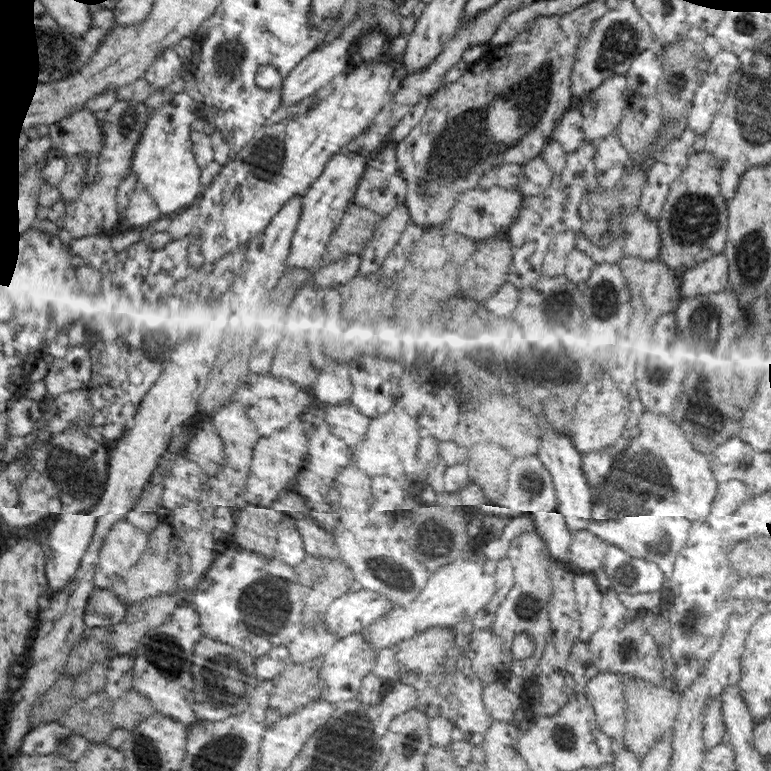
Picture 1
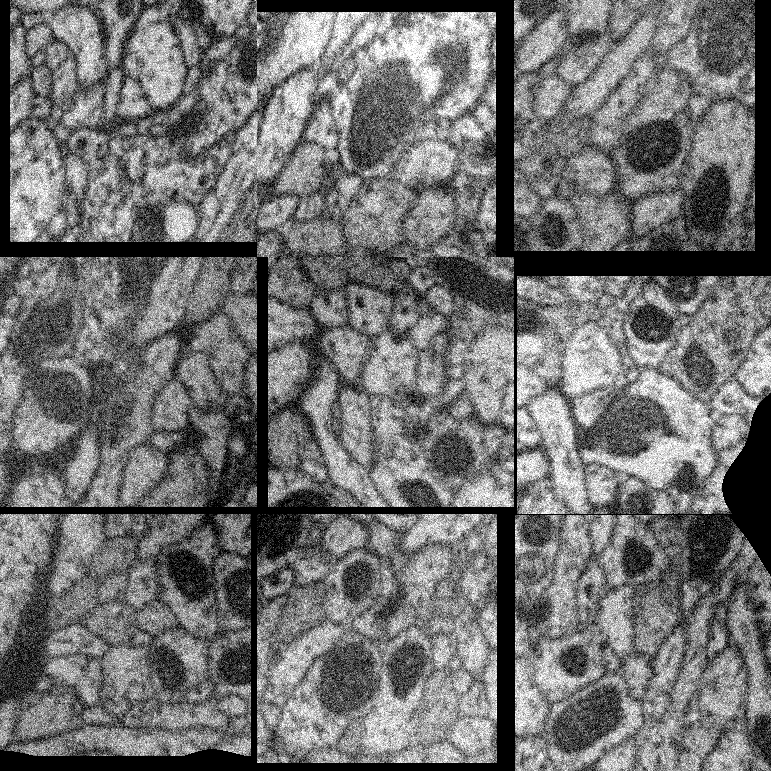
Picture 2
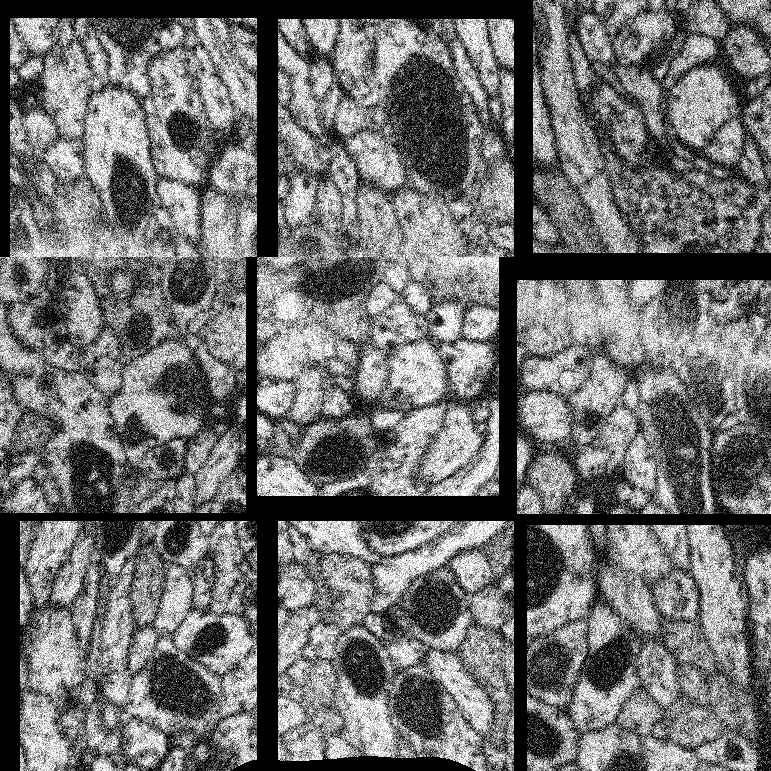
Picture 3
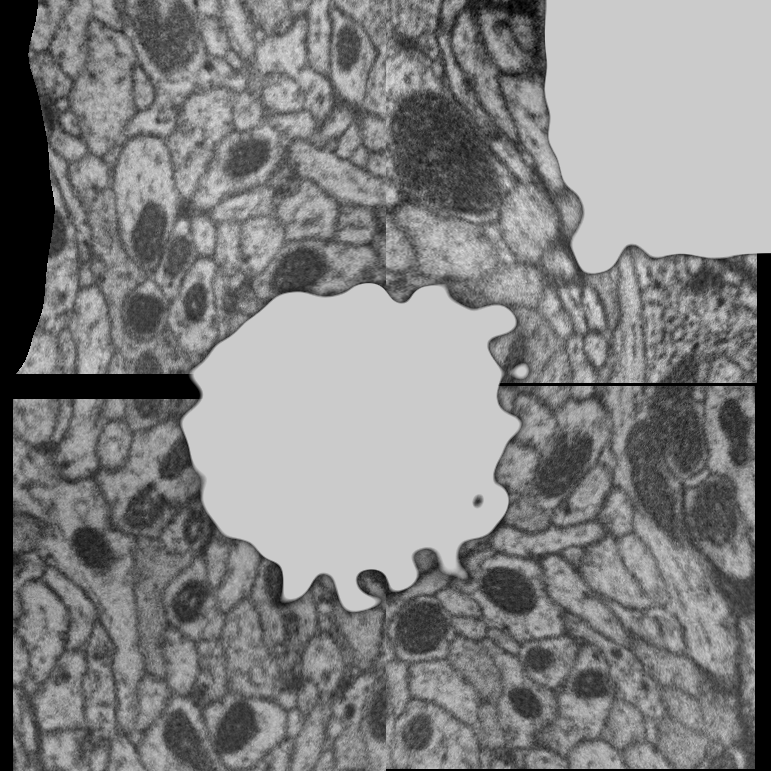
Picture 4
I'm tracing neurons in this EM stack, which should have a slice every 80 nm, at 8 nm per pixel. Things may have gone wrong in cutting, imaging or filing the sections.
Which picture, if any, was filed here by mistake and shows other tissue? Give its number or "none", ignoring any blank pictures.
none

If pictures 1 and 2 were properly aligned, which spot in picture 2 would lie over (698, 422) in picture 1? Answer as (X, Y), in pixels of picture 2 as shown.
(694, 367)

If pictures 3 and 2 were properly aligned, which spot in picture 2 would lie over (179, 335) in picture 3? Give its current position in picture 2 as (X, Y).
(650, 373)

